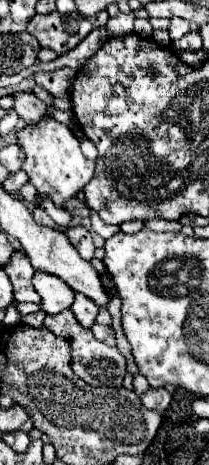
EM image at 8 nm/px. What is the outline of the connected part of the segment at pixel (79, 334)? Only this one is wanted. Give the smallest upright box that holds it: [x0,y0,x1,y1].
[44,310,126,386]

